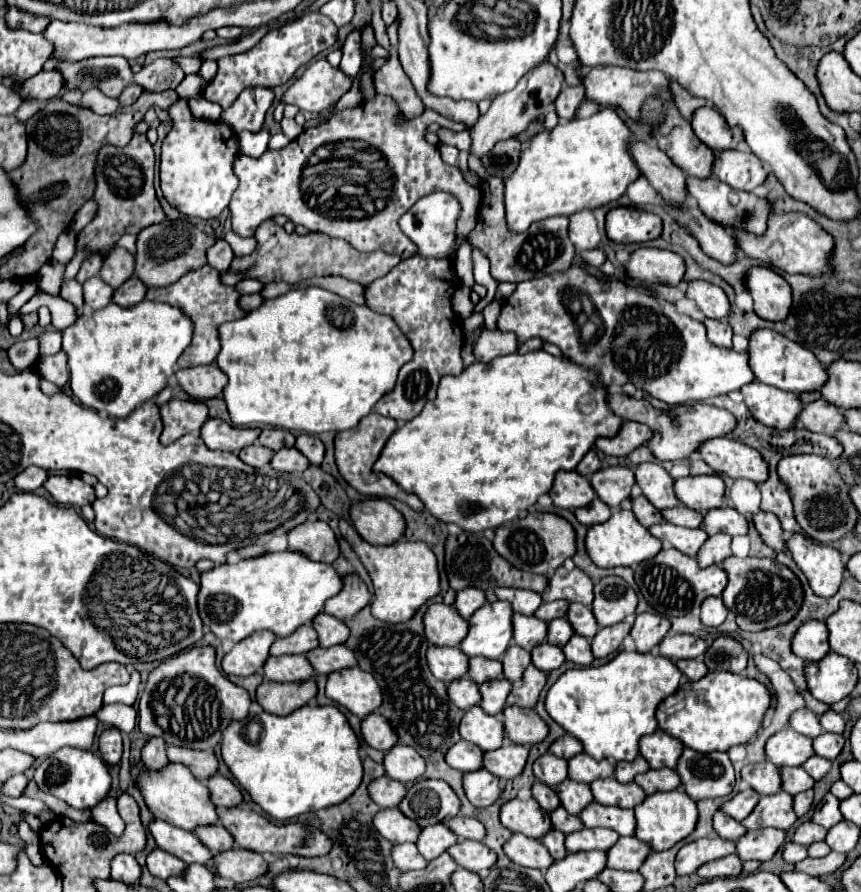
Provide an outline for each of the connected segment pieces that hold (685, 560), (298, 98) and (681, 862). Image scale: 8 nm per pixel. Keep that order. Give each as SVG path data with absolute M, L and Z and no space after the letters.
M664 549L654 559L640 563L634 571L634 579L646 601L664 617L686 615L692 609L696 609L698 615L702 601L710 595L720 597L728 583L728 575L720 565L710 565L702 569L694 557L688 557L676 549Z
M318 59L298 77L282 95L282 103L296 105L304 113L318 115L328 105L336 103L352 85L338 67L332 67L326 59Z
M704 837L704 839L698 839L698 841L686 843L678 851L676 871L678 871L678 875L692 875L704 863L732 855L734 851L736 851L736 843L726 841L722 837Z

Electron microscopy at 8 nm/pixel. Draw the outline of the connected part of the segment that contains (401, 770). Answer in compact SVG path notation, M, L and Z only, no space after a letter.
M398 743L396 747L392 747L386 753L384 767L386 767L388 777L392 777L400 783L414 783L424 775L426 761L412 747L408 747L404 743Z

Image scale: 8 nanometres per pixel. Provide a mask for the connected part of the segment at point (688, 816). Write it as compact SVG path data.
M674 789L674 791L662 791L656 795L646 797L646 801L642 805L638 805L634 809L636 813L636 837L650 843L652 851L664 851L670 849L672 845L676 845L678 841L686 839L696 823L698 823L698 809L696 809L696 801L688 799L688 795L684 795L682 789Z

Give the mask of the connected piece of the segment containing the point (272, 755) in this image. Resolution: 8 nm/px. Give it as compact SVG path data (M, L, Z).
M304 705L286 717L276 717L270 713L262 713L262 717L246 717L244 721L232 721L222 737L222 759L232 775L270 817L280 821L326 809L348 799L362 783L364 775L358 749L360 743L356 733L344 713L334 705Z

